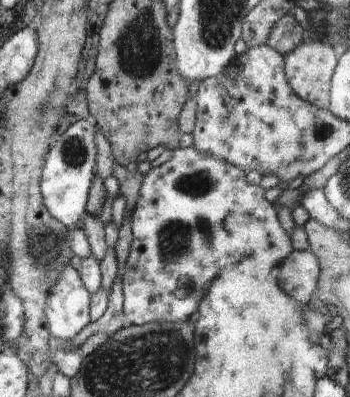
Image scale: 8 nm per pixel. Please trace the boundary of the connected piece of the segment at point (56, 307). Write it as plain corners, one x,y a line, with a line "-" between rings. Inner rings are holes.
73,267
61,271
55,289
47,299
45,317
51,334
65,341
73,339
90,323
90,294

